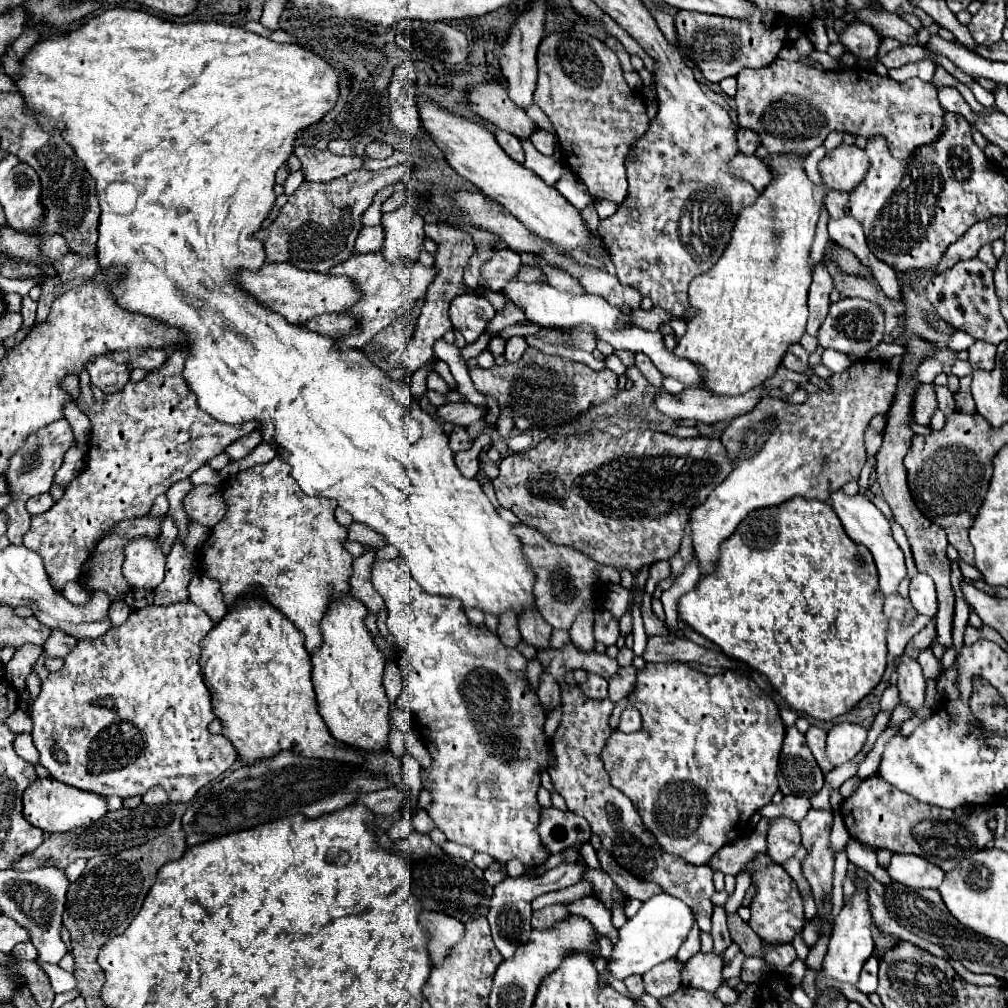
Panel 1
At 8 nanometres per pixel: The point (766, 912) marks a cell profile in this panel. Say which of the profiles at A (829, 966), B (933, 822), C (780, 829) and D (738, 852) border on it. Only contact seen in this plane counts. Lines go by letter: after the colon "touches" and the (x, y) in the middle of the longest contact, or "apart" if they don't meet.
A: apart
B: apart
C: touches (771, 858)
D: touches (754, 859)

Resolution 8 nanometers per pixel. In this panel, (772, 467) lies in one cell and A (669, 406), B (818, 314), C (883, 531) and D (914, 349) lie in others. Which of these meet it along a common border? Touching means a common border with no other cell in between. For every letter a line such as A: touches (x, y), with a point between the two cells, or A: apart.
A: touches (746, 412)
B: apart
C: touches (831, 492)
D: touches (895, 391)

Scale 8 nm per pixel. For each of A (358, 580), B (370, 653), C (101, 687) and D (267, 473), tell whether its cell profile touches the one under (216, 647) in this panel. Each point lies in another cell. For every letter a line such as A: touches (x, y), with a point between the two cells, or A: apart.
A: apart
B: touches (326, 723)
C: touches (201, 672)
D: touches (280, 612)

